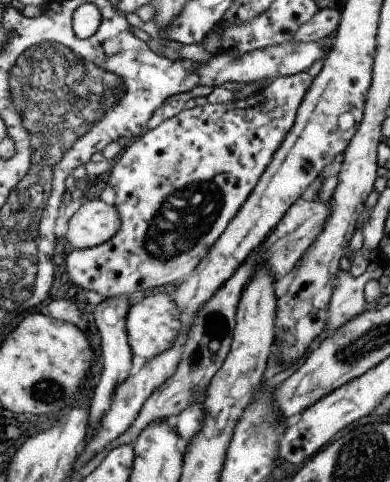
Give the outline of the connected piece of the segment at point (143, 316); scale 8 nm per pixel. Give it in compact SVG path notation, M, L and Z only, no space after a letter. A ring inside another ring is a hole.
M164 293L150 295L131 306L126 329L134 356L147 360L154 359L174 347L174 342L182 331L182 311L178 309L178 303L170 295Z

